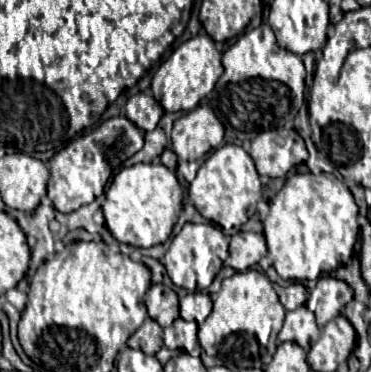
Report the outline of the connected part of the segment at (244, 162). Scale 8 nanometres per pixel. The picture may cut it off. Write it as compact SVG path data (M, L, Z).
M225 144L213 150L190 183L189 198L203 218L219 224L225 234L237 234L257 212L257 202L261 200L261 180L251 156L235 144Z

